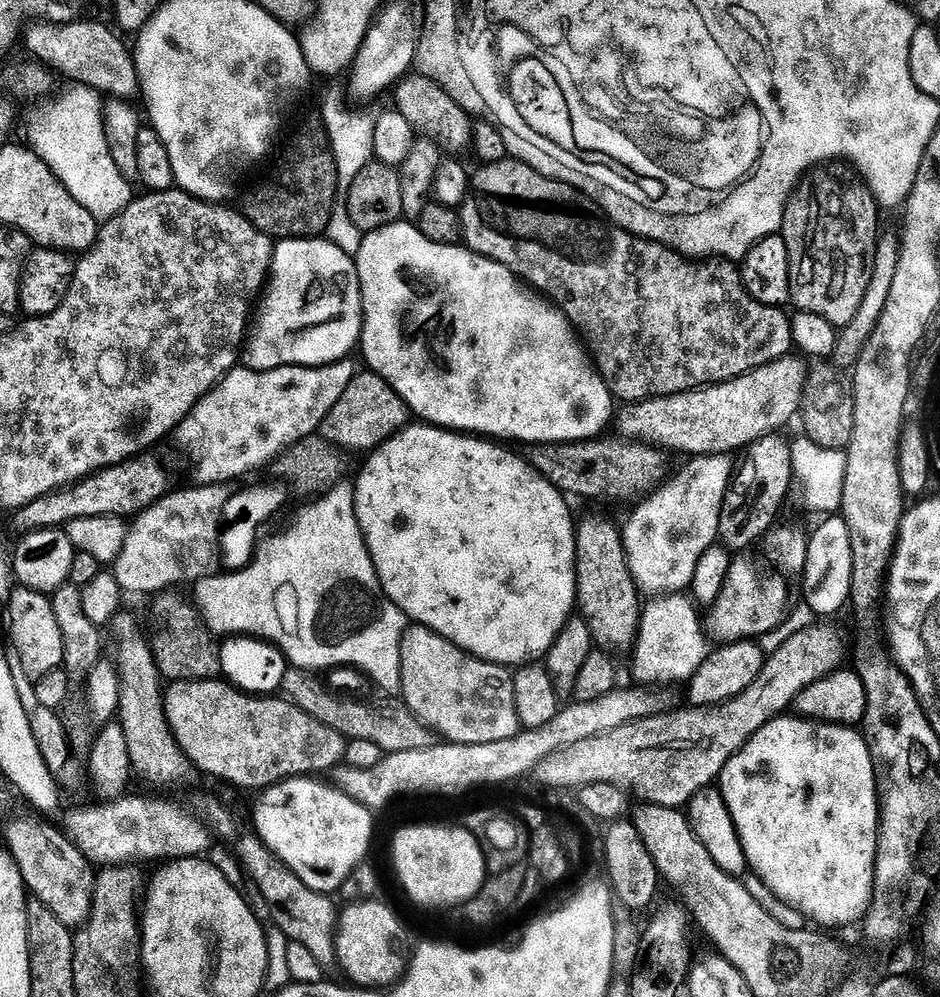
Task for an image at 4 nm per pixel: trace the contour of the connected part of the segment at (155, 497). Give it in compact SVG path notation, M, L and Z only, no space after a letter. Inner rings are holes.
M141 453L114 467L101 468L49 496L35 499L19 509L18 520L25 531L36 531L63 527L74 519L84 517L114 516L123 520L134 518L169 493L170 488L164 485L165 474L166 468L156 468L156 464L148 464L148 455Z

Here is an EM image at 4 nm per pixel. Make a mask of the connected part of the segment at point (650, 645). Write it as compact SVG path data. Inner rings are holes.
M682 592L655 595L643 605L639 634L632 650L635 683L650 688L660 684L682 684L691 680L698 667L705 664L712 645L695 609L695 603Z

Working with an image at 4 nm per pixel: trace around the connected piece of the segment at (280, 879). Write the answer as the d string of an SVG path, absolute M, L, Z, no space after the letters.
M255 834L244 836L234 847L234 855L239 861L245 877L262 890L263 897L270 902L273 910L272 922L289 941L302 943L325 966L336 964L336 921L338 908L332 905L333 897L323 892L310 890L298 874L287 868Z

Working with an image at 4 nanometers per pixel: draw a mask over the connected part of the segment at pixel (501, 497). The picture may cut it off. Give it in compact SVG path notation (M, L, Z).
M412 422L407 426L394 433L388 440L385 440L379 448L375 449L367 457L368 460L364 464L364 469L360 472L360 477L354 480L354 487L356 490L356 513L358 514L358 522L360 529L364 535L364 541L368 547L368 552L372 556L372 561L376 567L376 573L379 578L379 587L386 593L390 599L398 607L404 611L404 615L408 617L409 621L415 622L421 628L428 628L431 632L437 632L439 636L444 636L451 642L456 644L464 651L469 652L471 656L477 656L480 660L488 660L491 664L502 664L505 666L523 666L539 661L548 655L548 651L552 648L552 644L558 638L559 632L566 626L569 617L573 615L574 609L577 607L576 602L576 524L572 520L572 512L568 509L569 501L566 496L548 481L543 474L536 471L523 459L520 454L515 451L507 452L505 445L500 442L493 442L488 438L481 438L476 434L461 434L455 430L446 428L438 428L427 422Z

